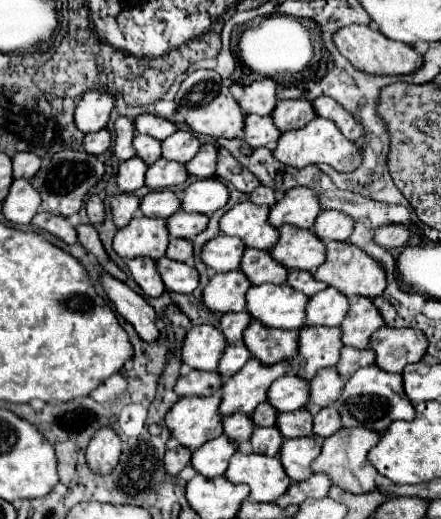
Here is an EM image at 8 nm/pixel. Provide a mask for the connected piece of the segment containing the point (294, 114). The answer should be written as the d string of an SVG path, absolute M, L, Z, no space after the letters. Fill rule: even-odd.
M286 99L278 101L272 119L280 131L290 131L290 129L300 129L308 125L316 117L316 111L312 107L312 101L308 99Z

